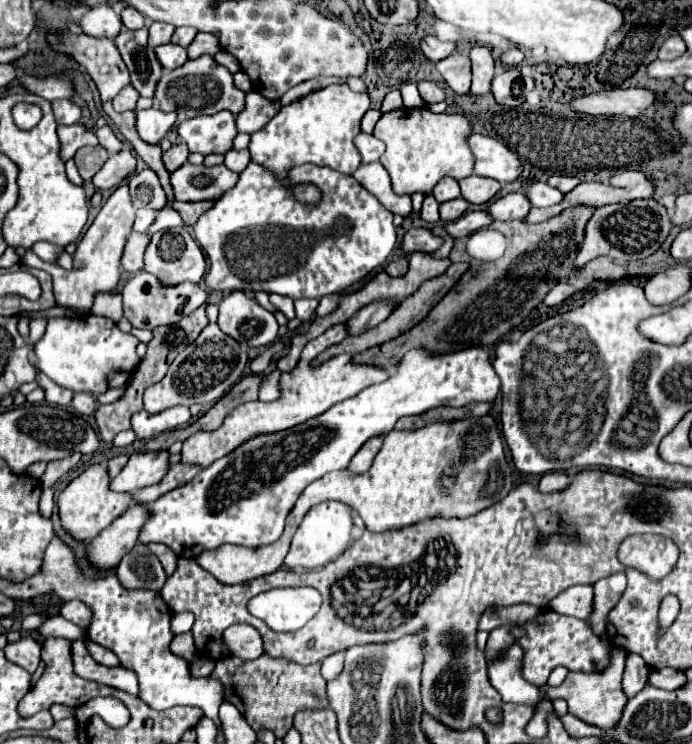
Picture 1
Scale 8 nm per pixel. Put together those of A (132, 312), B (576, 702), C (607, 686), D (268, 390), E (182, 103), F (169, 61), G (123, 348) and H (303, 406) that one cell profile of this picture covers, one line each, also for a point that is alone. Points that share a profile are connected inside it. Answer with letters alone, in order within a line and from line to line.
A
B C
D
E
F
G
H

